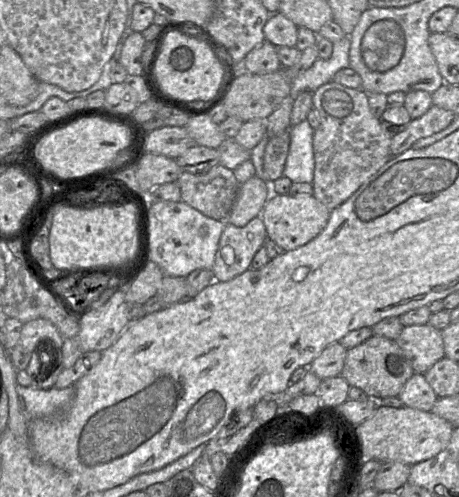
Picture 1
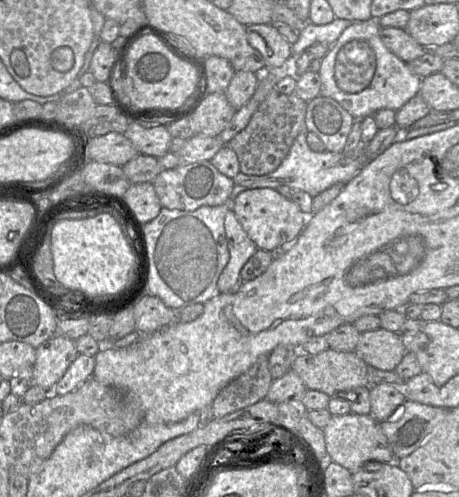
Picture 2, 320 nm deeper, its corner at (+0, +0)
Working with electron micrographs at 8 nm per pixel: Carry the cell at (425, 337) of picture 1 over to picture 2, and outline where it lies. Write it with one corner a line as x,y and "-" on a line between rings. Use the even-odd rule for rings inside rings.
379,327
361,332
355,352
368,365
394,370
408,351
400,333

